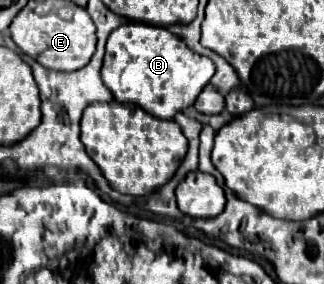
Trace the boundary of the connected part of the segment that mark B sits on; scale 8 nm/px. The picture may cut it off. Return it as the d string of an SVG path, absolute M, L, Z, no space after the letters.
M127 22L127 24L121 24L119 28L115 28L115 32L111 32L111 36L107 38L105 60L103 60L103 68L101 68L103 84L113 92L117 102L137 104L143 110L147 110L153 116L163 118L163 120L171 120L177 112L191 106L195 102L197 94L211 80L213 74L215 74L215 64L211 58L191 50L179 36L171 34L167 28L151 26L151 24L143 24L143 22Z

